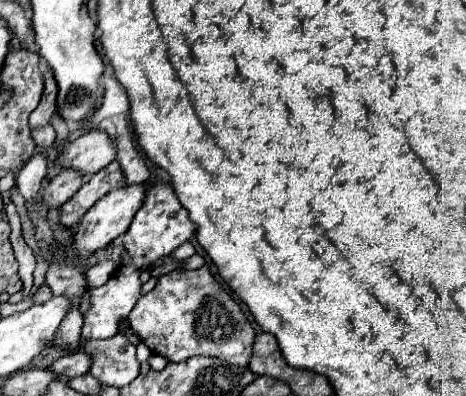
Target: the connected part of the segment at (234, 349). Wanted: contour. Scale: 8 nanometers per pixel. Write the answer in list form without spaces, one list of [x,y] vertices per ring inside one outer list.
[[[207,266],[161,276],[157,286],[139,298],[129,314],[129,324],[149,350],[161,354],[167,362],[183,362],[193,356],[217,356],[229,364],[247,366],[251,360],[253,324]]]

